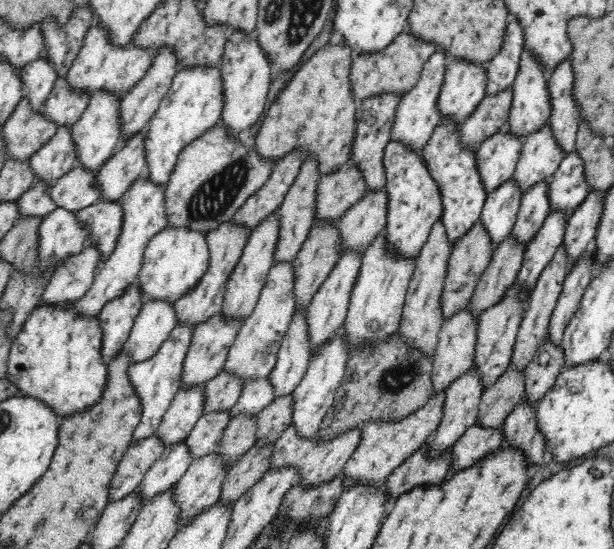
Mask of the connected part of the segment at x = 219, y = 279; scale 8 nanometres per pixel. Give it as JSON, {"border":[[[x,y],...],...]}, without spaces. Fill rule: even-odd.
{"border":[[[228,222],[222,224],[222,227],[218,227],[218,231],[212,231],[206,238],[210,253],[208,271],[202,277],[202,281],[198,283],[198,287],[194,287],[194,291],[190,291],[190,294],[182,296],[177,302],[173,303],[177,324],[190,326],[192,331],[201,323],[206,322],[207,319],[212,318],[213,315],[220,314],[221,305],[226,294],[226,283],[228,283],[230,274],[242,257],[244,247],[246,247],[248,238],[250,238],[250,232],[243,230],[243,227]]]}

